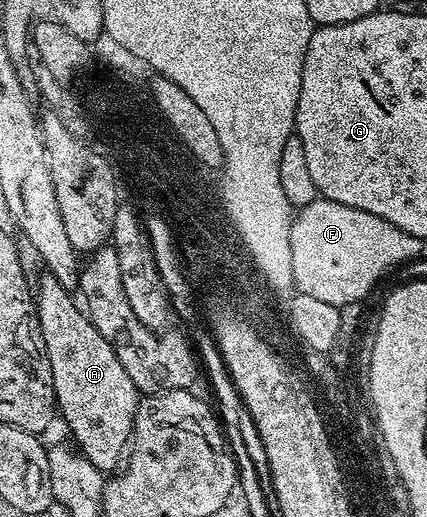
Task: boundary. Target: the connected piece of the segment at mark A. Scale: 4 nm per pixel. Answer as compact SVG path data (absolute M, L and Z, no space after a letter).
M53 276L43 277L42 281L35 285L35 304L45 344L44 351L51 363L53 390L57 396L60 420L62 417L69 424L69 429L77 440L75 445L79 453L97 470L116 470L122 464L131 445L133 420L139 404L137 388L135 383L131 383L131 375L123 371L123 363L119 363L119 355L115 355L111 343L103 339L103 335L99 335L93 322L89 320L88 312L84 308L77 309L76 303L73 302L74 294L63 287L63 283L59 283L59 280Z

